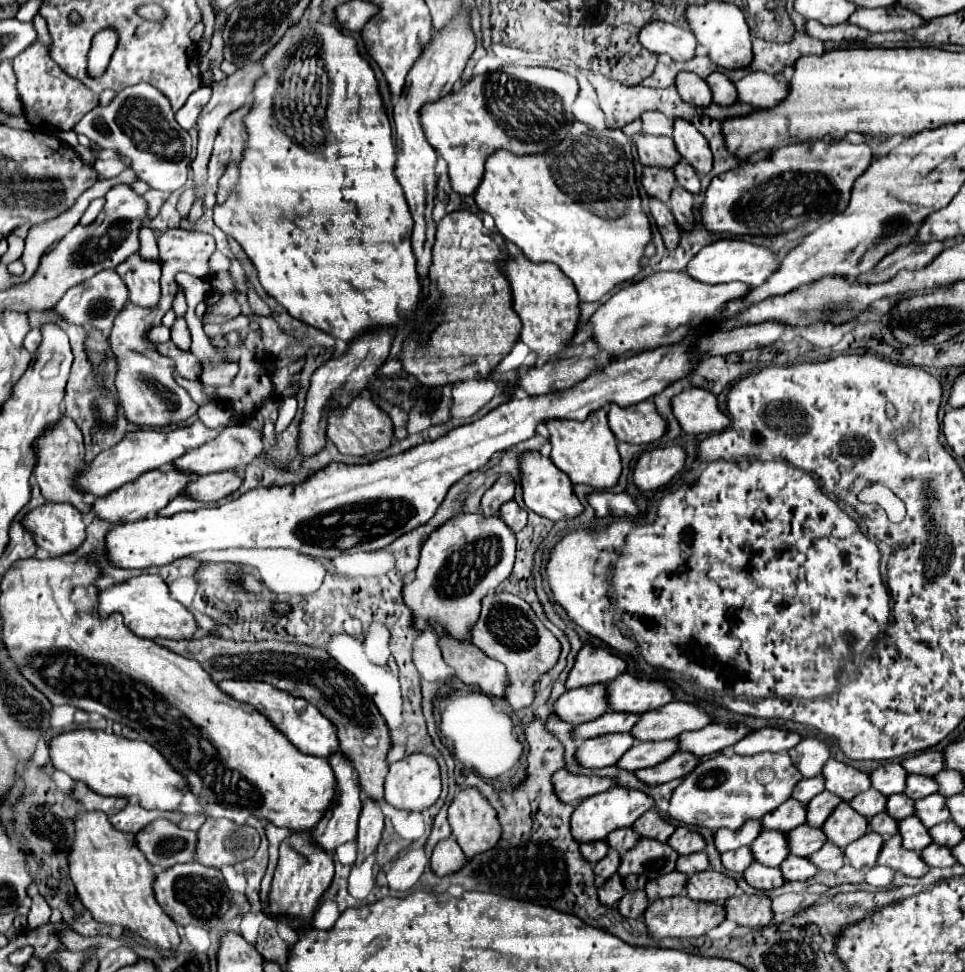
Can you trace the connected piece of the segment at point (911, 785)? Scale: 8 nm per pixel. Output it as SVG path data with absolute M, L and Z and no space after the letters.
M908 775L908 781L906 781L906 789L904 793L908 797L912 797L914 801L922 799L922 797L928 797L932 793L938 791L938 781L934 781L934 777L926 777L926 775Z

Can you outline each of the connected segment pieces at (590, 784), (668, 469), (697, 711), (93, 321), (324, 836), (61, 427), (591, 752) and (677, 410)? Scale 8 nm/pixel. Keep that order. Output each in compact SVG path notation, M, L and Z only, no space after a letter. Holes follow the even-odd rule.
M560 769L552 777L556 795L564 803L580 803L582 799L608 791L612 785L616 785L614 777L586 777L586 775L574 775L566 769ZM580 799L580 801L578 801Z
M678 445L646 451L634 469L634 481L642 491L654 491L672 481L672 477L684 467L686 451Z
M672 701L660 709L648 711L634 725L632 735L638 741L662 741L680 737L684 731L696 731L714 721L702 707L688 701Z
M104 269L90 277L88 281L76 285L74 289L68 289L66 295L56 303L56 311L70 323L82 325L84 329L100 329L110 331L114 317L120 313L120 309L126 305L126 285L122 285L122 279L114 269Z
M338 753L330 757L330 765L336 773L336 779L338 779L338 787L336 787L336 797L334 797L334 803L330 807L330 811L326 811L326 815L322 817L322 821L314 827L312 831L312 841L316 847L320 847L322 851L328 851L328 853L334 853L336 847L344 845L344 843L350 843L356 839L356 825L358 825L358 813L362 809L362 803L360 803L360 787L358 787L358 781L354 777L354 769L350 767L348 761L340 761Z
M62 415L60 421L50 425L50 429L46 429L46 433L42 433L42 437L34 441L34 451L36 451L34 477L42 489L42 495L48 501L70 501L72 505L78 505L82 513L88 513L90 505L82 501L82 495L72 485L78 469L84 465L84 443L78 425L74 425L70 417Z
M612 733L612 735L602 735L602 737L592 737L586 741L578 741L578 751L576 757L580 765L598 769L598 767L608 767L616 765L618 757L626 753L634 745L634 737L630 733Z
M694 387L686 389L672 399L672 411L680 421L680 427L690 433L720 433L730 425L728 415L724 415L718 407L718 399L714 393Z

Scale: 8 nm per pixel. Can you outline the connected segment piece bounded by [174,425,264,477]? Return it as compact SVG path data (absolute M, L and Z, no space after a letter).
M236 425L236 427L224 429L214 441L208 441L206 445L198 447L198 449L190 449L182 457L178 457L178 461L174 461L174 467L182 469L184 473L194 473L194 477L208 475L208 473L218 473L218 471L232 471L236 467L246 467L262 451L264 451L262 435L258 431L246 427L246 425Z

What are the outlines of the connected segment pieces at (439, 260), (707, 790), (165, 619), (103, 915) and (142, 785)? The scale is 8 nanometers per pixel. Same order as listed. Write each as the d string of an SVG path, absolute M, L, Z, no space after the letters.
M454 211L442 217L436 225L436 241L432 249L432 265L430 279L436 283L438 291L444 293L444 321L436 327L428 339L428 347L420 347L416 343L416 335L408 337L402 347L402 365L408 373L412 373L418 381L428 387L444 387L464 379L486 379L498 367L498 363L512 351L516 341L520 339L520 317L512 309L512 289L510 281L502 271L502 263L508 261L506 241L500 233L488 231L480 217L470 211Z
M758 753L758 755L724 755L702 761L692 773L688 773L682 783L674 789L668 813L694 827L708 829L738 829L748 819L762 819L766 813L774 811L780 803L790 799L794 785L802 775L794 769L790 755L782 753Z
M138 575L128 581L116 583L98 593L98 617L110 617L112 613L120 613L124 617L124 625L146 639L192 639L196 633L196 621L192 611L174 601L168 593L168 585L158 575Z
M80 811L74 821L74 839L68 849L68 861L70 861L70 879L74 881L76 895L84 903L84 907L92 913L96 921L102 921L106 925L120 925L128 929L132 935L138 935L146 939L148 943L156 945L158 951L176 949L180 945L178 925L162 913L162 907L158 905L154 897L154 869L150 869L150 863L134 845L134 833L120 833L118 829L110 827L108 815L98 811Z
M72 729L50 739L50 761L54 769L68 773L74 781L86 783L92 791L106 797L136 799L144 809L204 813L200 797L192 795L184 777L174 771L166 759L146 741L132 741L108 735L100 729Z

